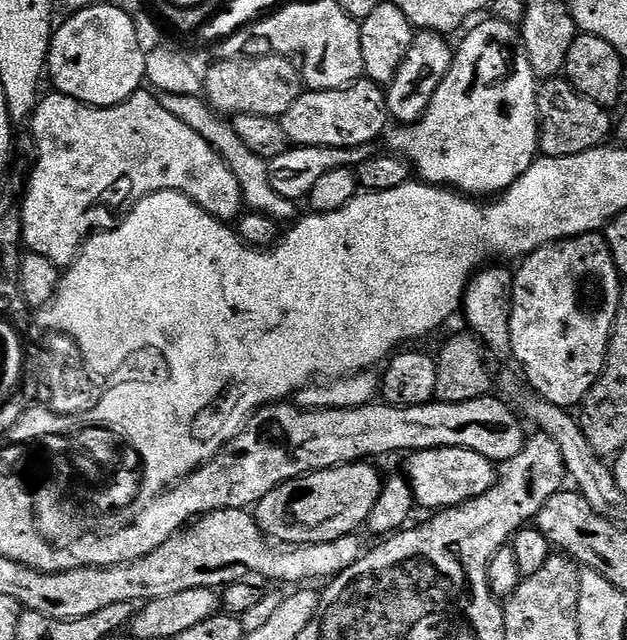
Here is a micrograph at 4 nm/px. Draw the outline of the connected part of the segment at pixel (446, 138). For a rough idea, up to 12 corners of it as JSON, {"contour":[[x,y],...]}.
{"contour":[[486,17],[397,154],[497,197],[532,166],[538,88],[519,28]]}

